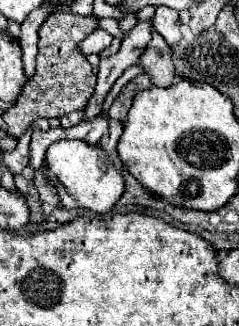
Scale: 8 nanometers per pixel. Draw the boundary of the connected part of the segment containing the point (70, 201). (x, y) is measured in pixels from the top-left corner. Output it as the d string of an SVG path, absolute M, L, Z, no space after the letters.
M56 141L46 151L46 165L48 179L60 197L60 207L64 209L88 209L104 215L124 193L122 175L114 169L108 155L96 145L86 145L84 141Z

